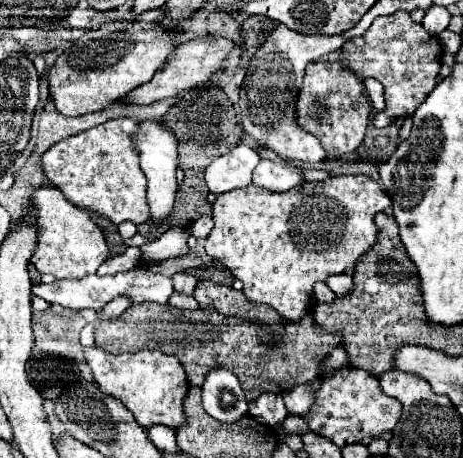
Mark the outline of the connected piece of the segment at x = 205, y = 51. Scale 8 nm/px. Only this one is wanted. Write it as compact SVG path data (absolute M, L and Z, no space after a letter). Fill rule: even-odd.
M205 35L205 37L195 37L189 43L185 41L173 53L173 59L169 59L169 63L161 71L157 71L157 75L149 83L137 87L137 91L131 91L121 101L129 101L129 103L137 103L137 105L149 105L149 103L159 101L159 99L175 97L183 89L197 87L199 83L209 81L213 73L221 71L221 63L225 63L229 59L229 55L235 53L235 51L239 51L239 49L243 49L239 43L235 43L233 39L223 37L223 35Z

